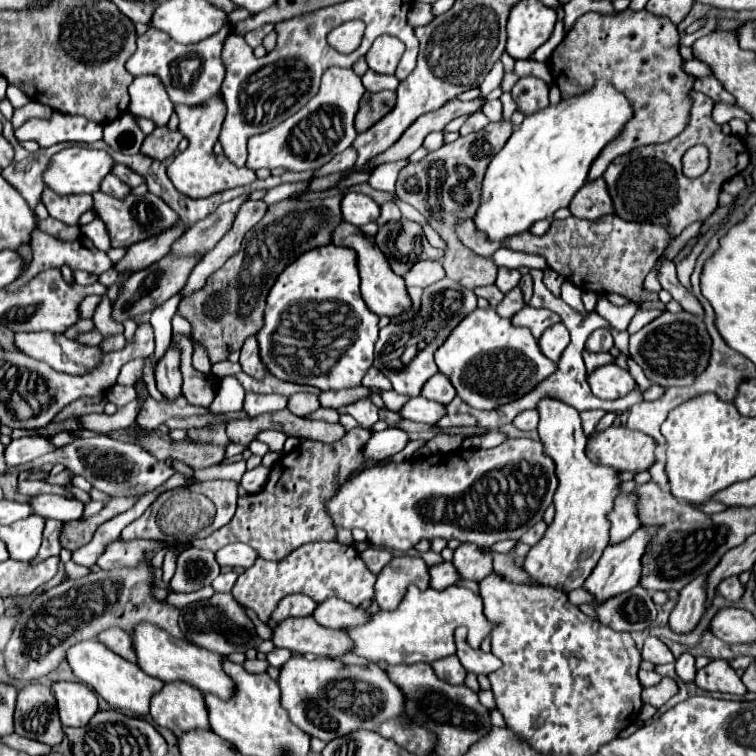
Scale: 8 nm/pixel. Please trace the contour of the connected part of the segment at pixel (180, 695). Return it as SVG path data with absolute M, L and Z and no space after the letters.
M181 681L165 683L165 687L153 695L151 717L159 727L171 729L177 737L191 729L211 729L203 693Z

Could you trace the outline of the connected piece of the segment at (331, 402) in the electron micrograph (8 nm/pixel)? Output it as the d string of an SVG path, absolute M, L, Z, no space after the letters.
M361 387L359 389L345 389L345 391L325 391L319 395L319 401L321 401L321 407L333 407L333 409L339 409L343 405L349 405L349 403L355 403L357 399L365 397L367 391L363 391Z

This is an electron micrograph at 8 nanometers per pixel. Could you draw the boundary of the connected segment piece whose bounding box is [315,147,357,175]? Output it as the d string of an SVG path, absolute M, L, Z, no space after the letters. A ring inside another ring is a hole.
M347 147L343 153L333 157L333 161L329 161L329 165L321 167L315 175L325 175L325 173L337 173L337 171L351 169L355 165L355 161L357 161L357 149L355 147Z

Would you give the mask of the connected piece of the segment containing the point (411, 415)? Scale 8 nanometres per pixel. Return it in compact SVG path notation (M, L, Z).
M421 395L411 397L403 407L401 407L401 417L417 423L429 423L435 425L441 417L445 415L445 407L441 403L433 403Z

